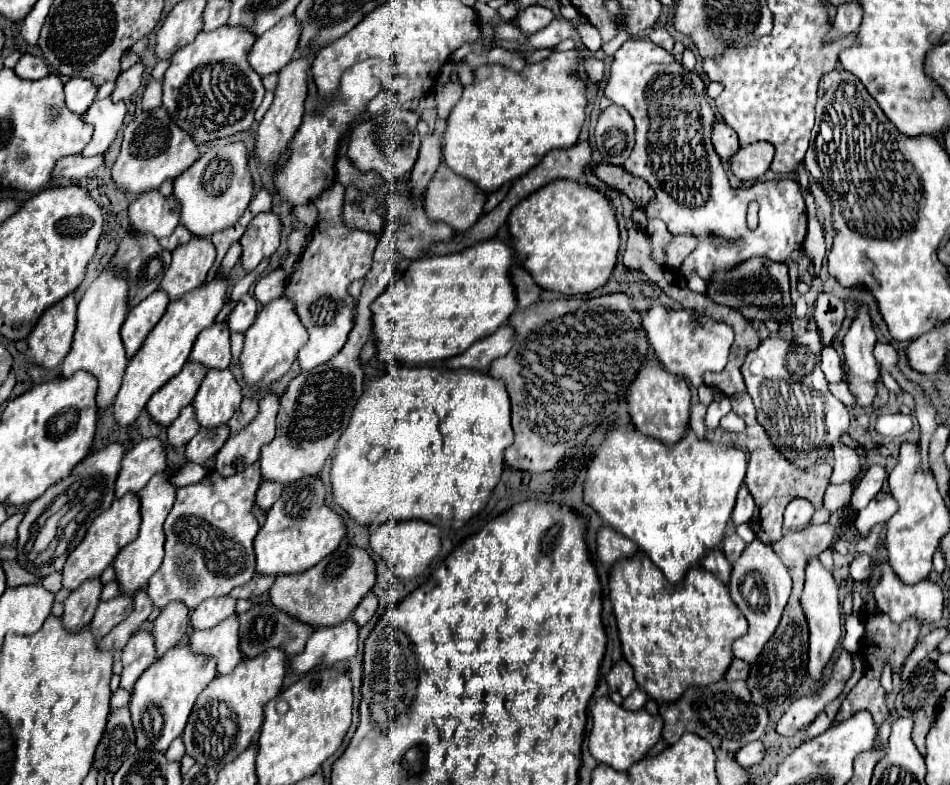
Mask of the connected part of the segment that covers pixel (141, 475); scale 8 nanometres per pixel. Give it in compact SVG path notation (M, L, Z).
M146 438L136 444L122 458L122 468L116 480L116 498L122 498L128 492L138 492L146 486L146 482L168 468L166 452L156 438Z

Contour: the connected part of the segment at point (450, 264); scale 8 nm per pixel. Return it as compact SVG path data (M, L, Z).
M486 240L456 254L410 262L402 276L370 306L378 360L402 366L436 364L494 334L516 310L508 278L512 262L514 250L500 240Z

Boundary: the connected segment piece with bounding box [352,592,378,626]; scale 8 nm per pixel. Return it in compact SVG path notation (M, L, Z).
M372 592L366 594L366 598L364 598L364 600L358 604L358 608L354 610L352 620L354 620L358 626L364 626L364 624L374 616L376 606L378 606L378 598L376 598Z

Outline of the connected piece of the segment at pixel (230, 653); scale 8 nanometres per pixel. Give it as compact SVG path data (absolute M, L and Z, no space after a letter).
M236 614L212 630L192 632L188 644L192 652L214 658L218 662L218 674L228 674L242 660Z

